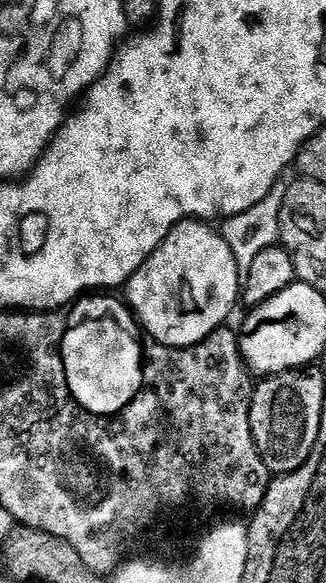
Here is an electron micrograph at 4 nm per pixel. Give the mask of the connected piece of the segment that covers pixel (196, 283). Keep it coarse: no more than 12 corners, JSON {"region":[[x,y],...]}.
{"region":[[203,221],[171,230],[127,280],[154,342],[194,347],[226,324],[239,263]]}

